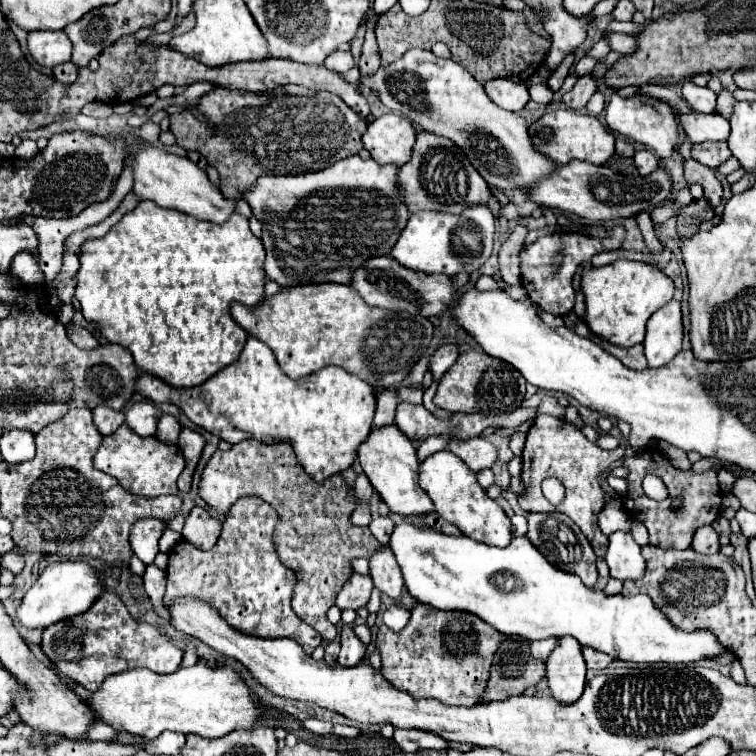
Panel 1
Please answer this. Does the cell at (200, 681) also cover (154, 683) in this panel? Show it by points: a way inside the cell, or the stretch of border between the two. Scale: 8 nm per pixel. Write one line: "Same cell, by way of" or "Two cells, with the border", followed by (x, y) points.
Same cell, by way of (177, 692)

